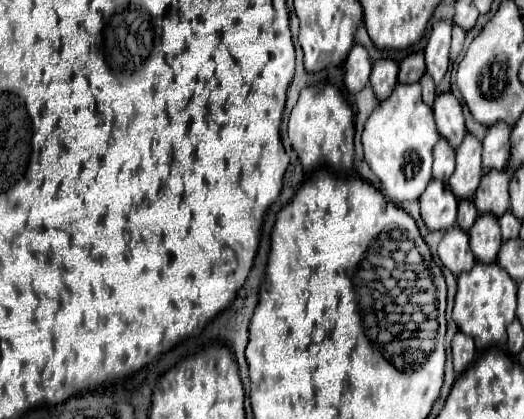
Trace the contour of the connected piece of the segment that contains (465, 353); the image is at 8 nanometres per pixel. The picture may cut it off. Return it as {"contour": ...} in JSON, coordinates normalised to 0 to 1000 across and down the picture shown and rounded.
{"contour":[[[872,792],[865,807],[865,869],[868,888],[884,893],[906,859],[906,816],[895,797]]]}

